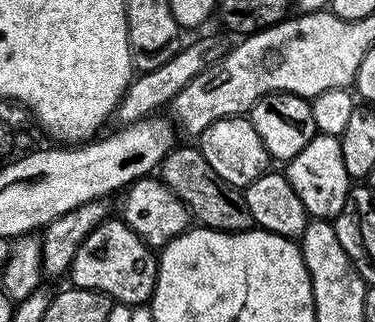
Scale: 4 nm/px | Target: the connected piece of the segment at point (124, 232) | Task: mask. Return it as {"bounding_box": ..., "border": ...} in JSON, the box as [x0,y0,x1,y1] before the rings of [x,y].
{"bounding_box":[72,218,157,306],"border":[[[108,218],[91,229],[79,246],[73,258],[72,274],[76,287],[105,292],[119,304],[141,306],[152,297],[157,284],[157,260],[149,245],[139,239],[124,220]]]}

